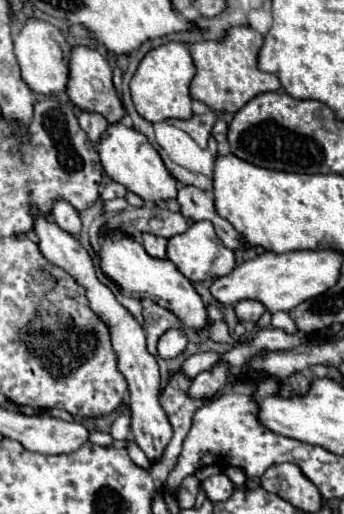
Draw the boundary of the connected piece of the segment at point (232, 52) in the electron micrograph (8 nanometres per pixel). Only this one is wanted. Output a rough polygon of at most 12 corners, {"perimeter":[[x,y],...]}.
{"perimeter":[[231,27],[221,41],[191,43],[191,97],[235,113],[279,91],[257,69],[263,35]]}

